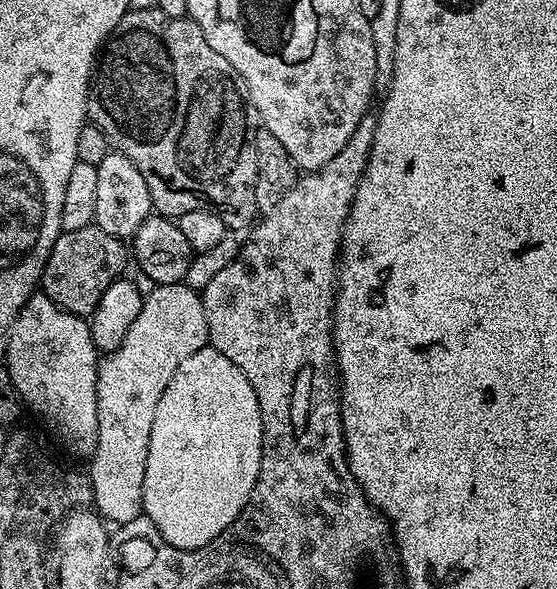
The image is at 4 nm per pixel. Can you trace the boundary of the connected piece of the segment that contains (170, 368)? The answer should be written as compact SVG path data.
M184 282L156 284L150 290L125 342L100 359L97 374L97 446L89 460L91 498L94 511L115 526L143 515L149 434L153 434L153 414L157 414L157 402L161 402L169 378L177 374L177 366L189 354L197 354L209 344L205 306L196 289Z

